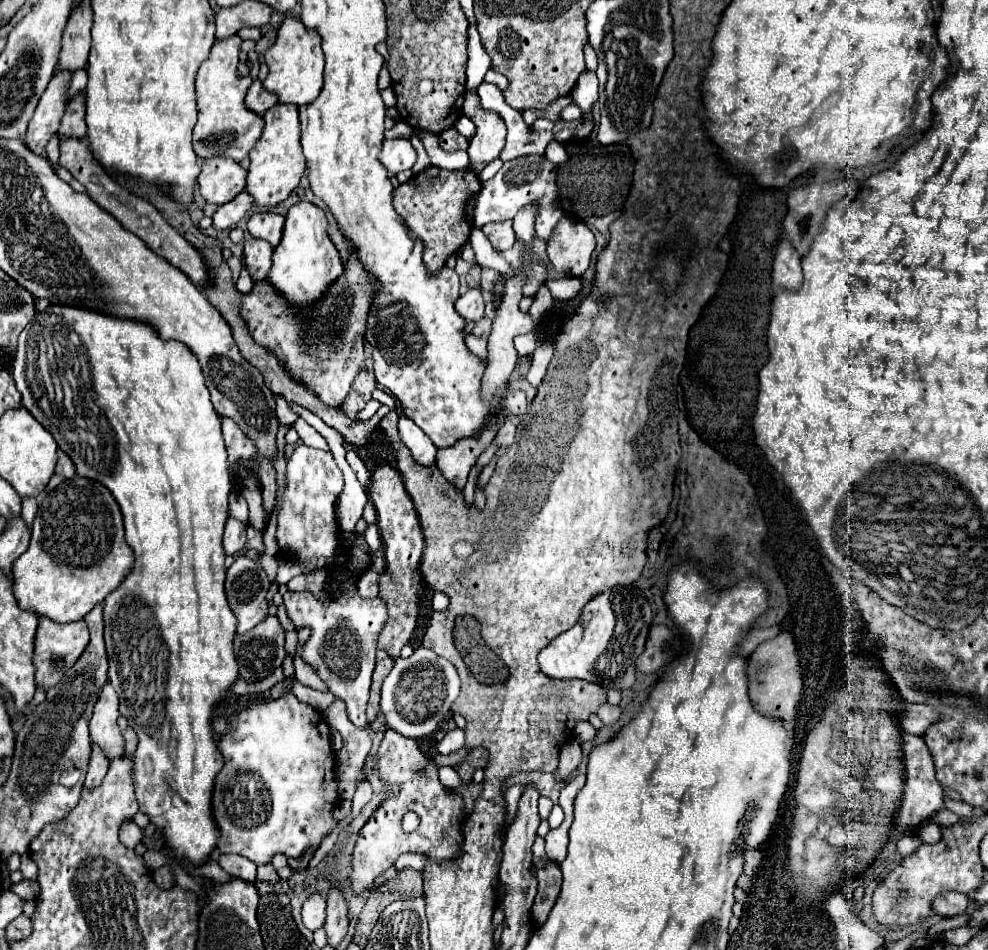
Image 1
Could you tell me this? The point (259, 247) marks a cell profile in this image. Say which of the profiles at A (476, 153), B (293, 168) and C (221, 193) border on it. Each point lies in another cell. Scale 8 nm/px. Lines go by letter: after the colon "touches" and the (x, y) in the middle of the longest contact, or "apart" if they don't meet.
A: apart
B: apart
C: apart

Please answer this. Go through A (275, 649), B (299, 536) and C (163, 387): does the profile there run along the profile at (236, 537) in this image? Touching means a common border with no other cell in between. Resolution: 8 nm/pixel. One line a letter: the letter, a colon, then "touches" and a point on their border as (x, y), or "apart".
A: apart
B: apart
C: touches (222, 537)

